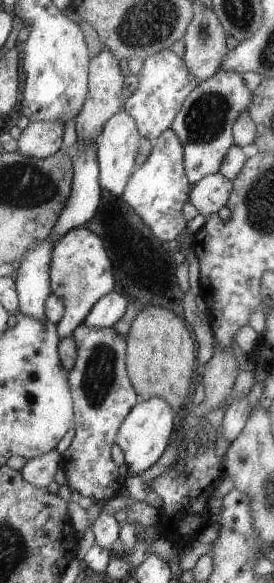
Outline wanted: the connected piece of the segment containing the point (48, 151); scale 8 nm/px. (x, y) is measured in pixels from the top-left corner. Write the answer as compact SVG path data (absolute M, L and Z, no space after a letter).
M60 121L29 122L16 140L17 152L26 157L44 159L61 149L64 126Z

